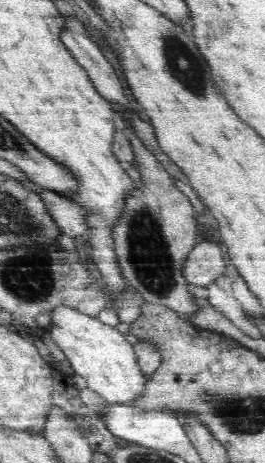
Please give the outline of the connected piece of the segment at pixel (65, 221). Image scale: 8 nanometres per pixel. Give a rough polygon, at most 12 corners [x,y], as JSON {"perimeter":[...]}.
{"perimeter":[[53,190],[37,194],[62,234],[89,230],[87,211]]}

